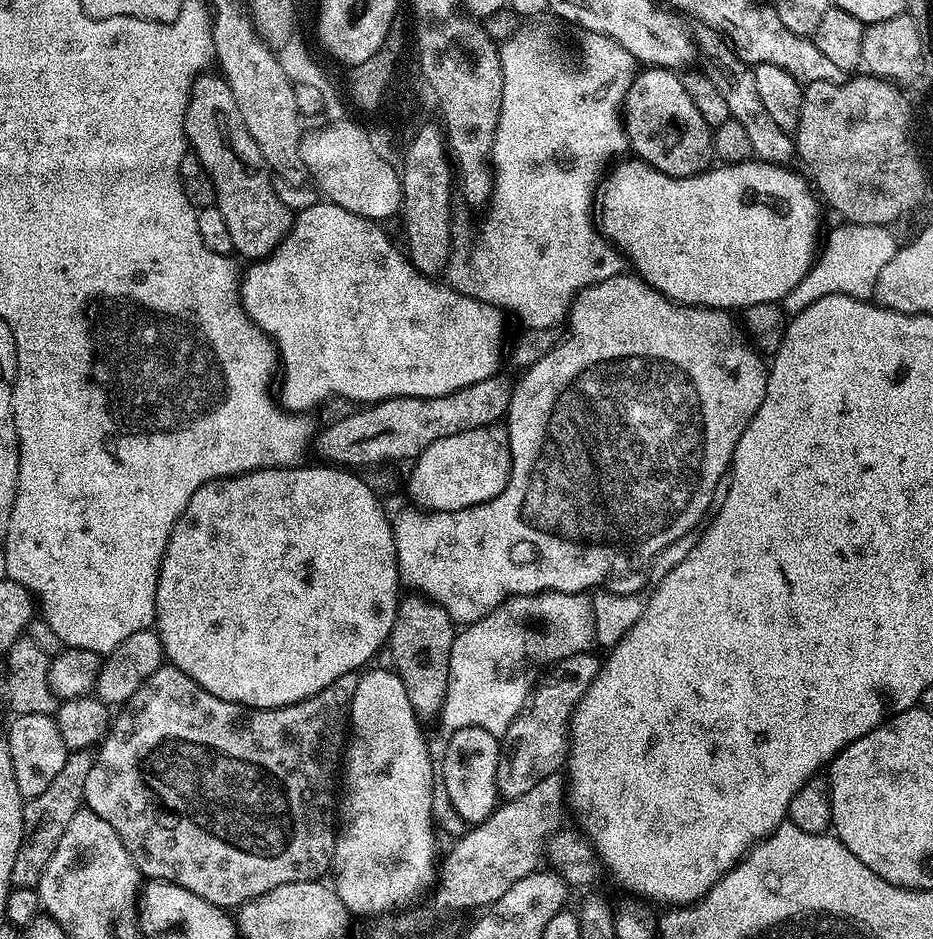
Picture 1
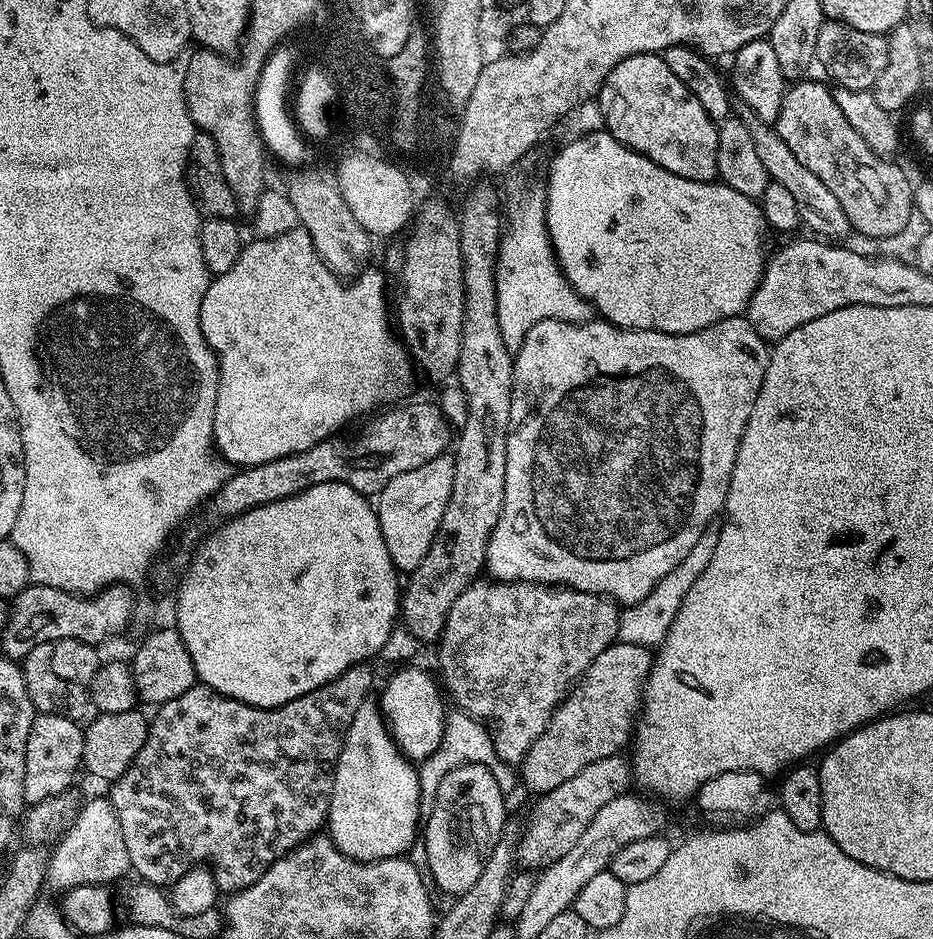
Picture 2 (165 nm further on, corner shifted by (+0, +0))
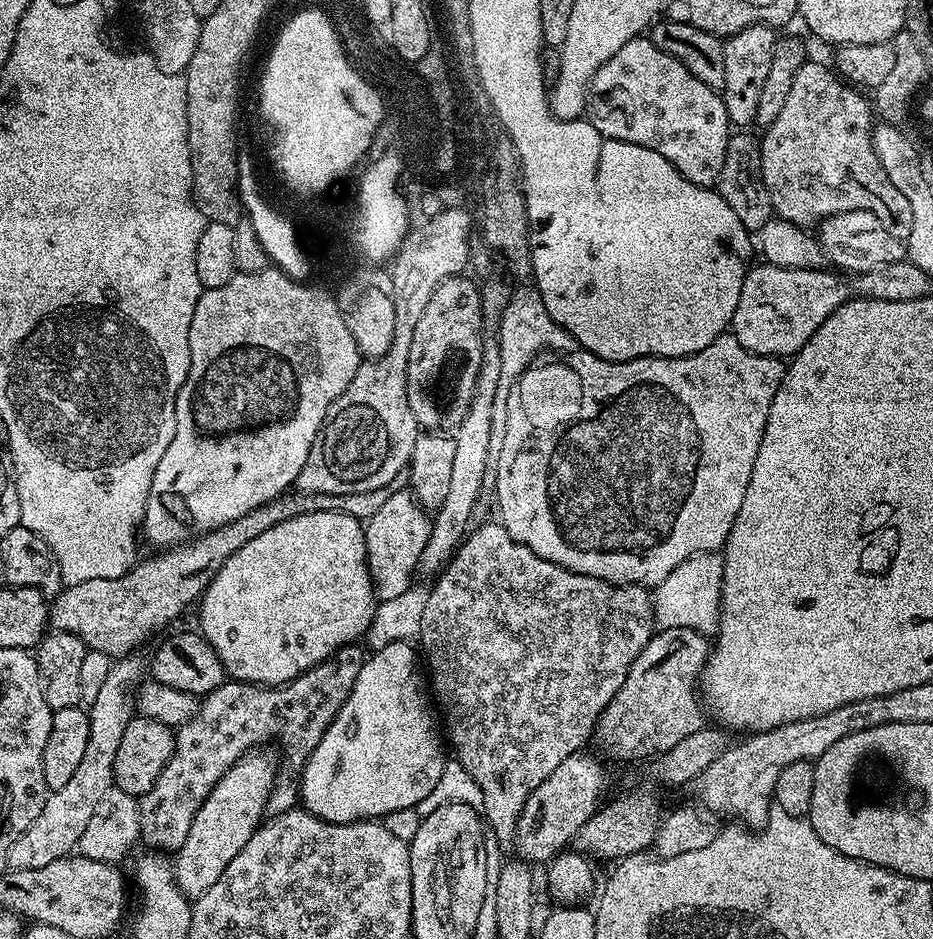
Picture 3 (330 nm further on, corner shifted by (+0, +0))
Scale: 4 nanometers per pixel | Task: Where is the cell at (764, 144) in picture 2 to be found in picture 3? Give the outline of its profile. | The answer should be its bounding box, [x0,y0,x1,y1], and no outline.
[818,210,906,273]

